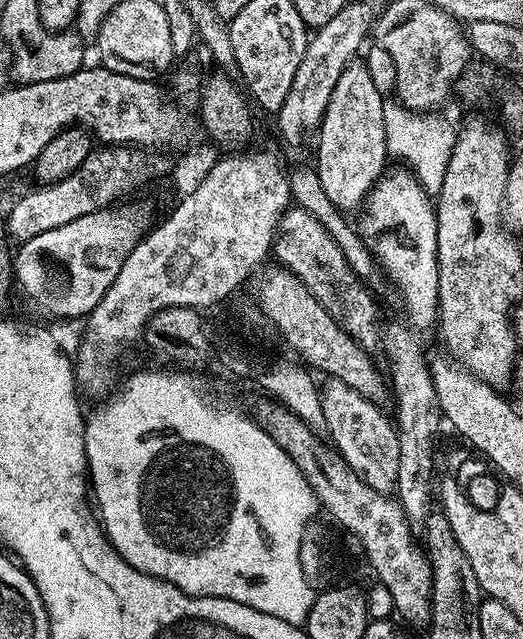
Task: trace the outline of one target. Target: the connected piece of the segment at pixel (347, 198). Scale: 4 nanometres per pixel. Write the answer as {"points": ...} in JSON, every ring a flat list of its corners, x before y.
{"points":[[362,61,350,63,332,89,321,126,316,131,316,170,324,193,339,212,361,208,387,166,383,104,383,92,372,85,372,77]]}

